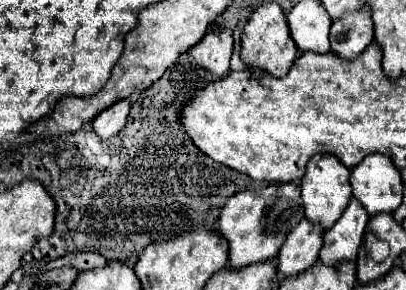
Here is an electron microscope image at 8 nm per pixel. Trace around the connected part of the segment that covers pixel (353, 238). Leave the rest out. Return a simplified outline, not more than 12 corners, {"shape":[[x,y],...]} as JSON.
{"shape":[[352,197],[324,233],[320,261],[354,261],[370,215]]}

